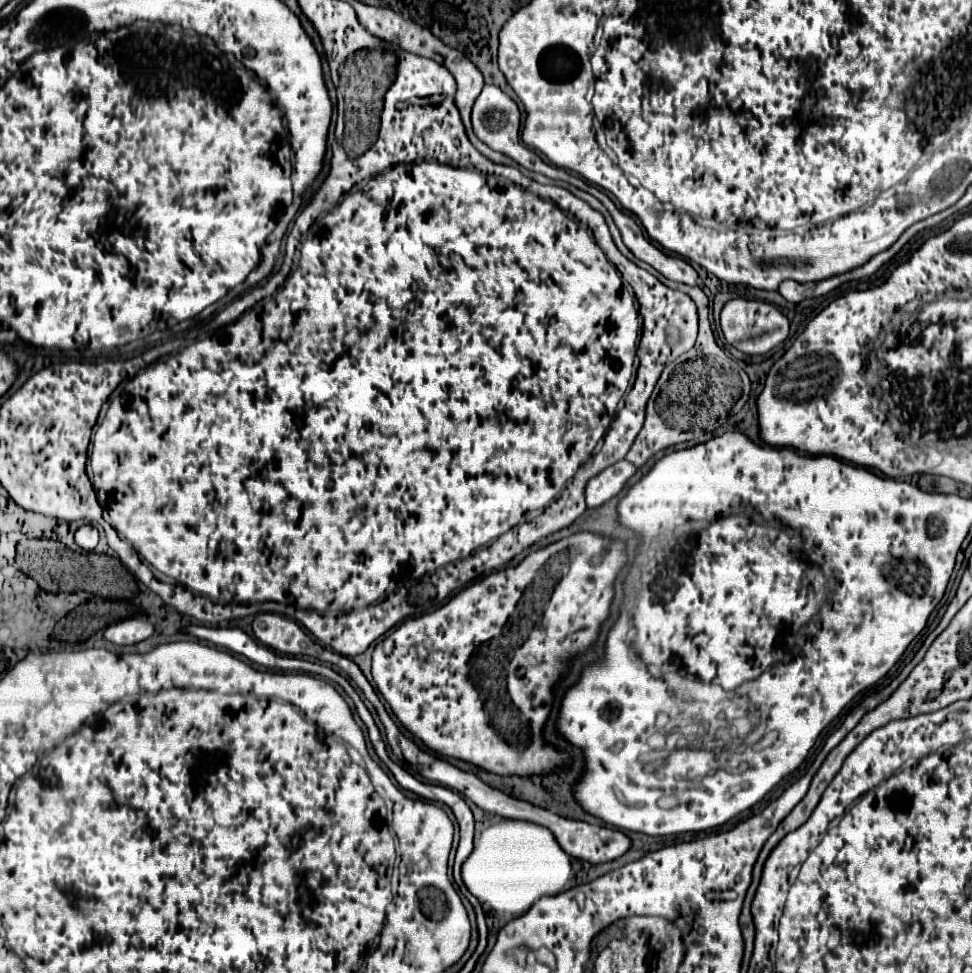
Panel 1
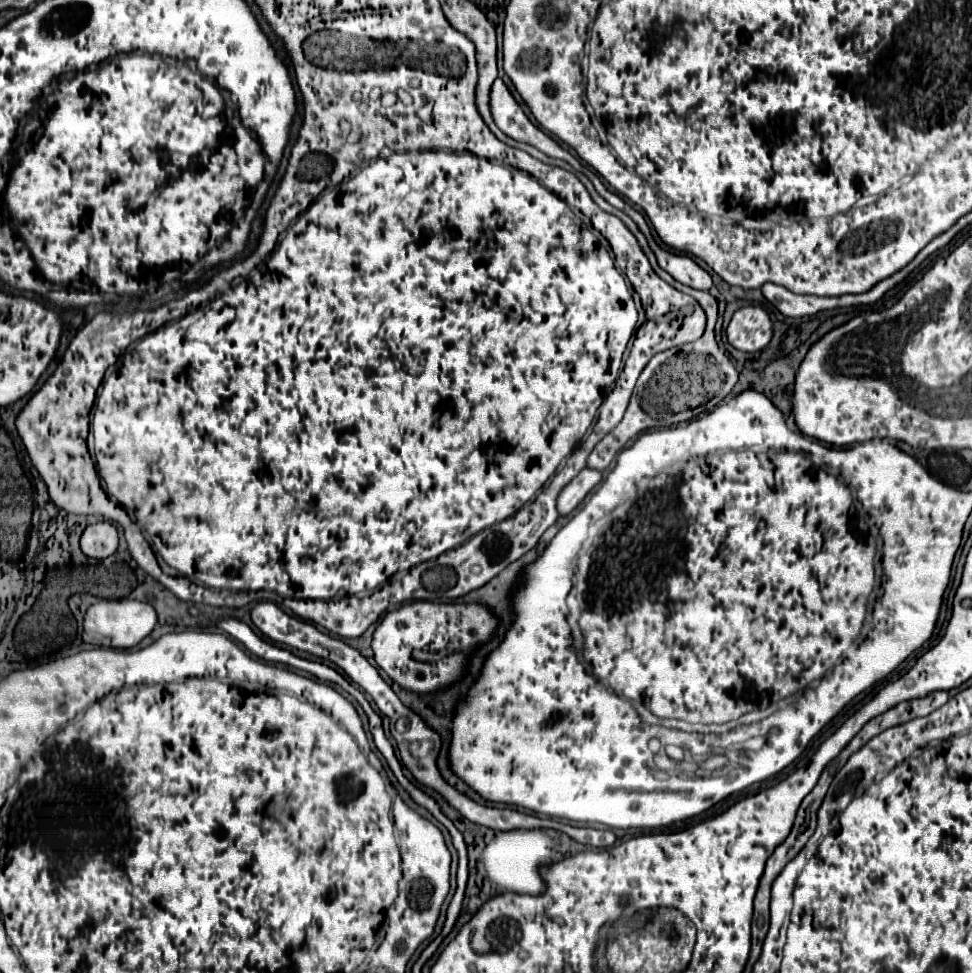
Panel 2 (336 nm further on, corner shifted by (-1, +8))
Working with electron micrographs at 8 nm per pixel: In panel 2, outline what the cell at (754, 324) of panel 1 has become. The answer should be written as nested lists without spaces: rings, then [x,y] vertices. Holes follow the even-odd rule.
[[[760,306],[740,308],[726,328],[726,338],[736,350],[758,352],[772,338],[772,322]]]

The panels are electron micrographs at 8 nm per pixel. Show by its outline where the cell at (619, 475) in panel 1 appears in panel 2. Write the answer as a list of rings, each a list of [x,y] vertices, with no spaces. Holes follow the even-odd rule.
[[[584,468],[584,472],[580,472],[580,476],[576,476],[574,480],[570,480],[560,496],[558,496],[558,512],[560,514],[570,514],[584,498],[586,494],[600,482],[602,474],[590,468]]]

